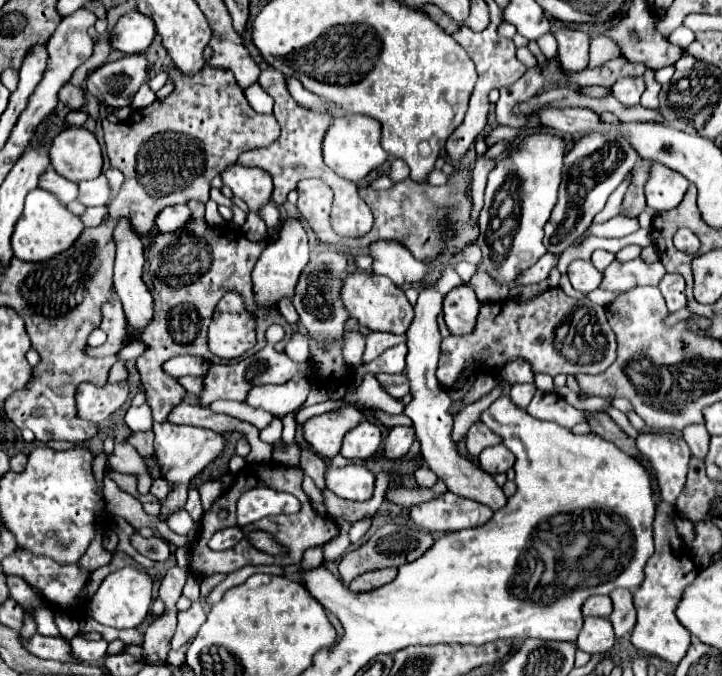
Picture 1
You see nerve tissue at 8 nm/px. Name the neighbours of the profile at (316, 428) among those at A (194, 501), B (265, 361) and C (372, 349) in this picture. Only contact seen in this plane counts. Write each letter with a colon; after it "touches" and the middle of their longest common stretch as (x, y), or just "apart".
A: apart
B: apart
C: apart

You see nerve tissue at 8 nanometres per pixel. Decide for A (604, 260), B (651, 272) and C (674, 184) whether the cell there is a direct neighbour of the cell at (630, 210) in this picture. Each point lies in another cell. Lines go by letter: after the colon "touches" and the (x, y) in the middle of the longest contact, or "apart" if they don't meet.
A: apart
B: apart
C: touches (644, 186)

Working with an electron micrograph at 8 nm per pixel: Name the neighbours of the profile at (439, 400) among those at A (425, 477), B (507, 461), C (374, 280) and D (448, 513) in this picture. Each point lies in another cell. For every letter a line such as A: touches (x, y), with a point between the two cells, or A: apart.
A: touches (432, 470)
B: touches (484, 469)
C: touches (411, 321)
D: touches (472, 499)

